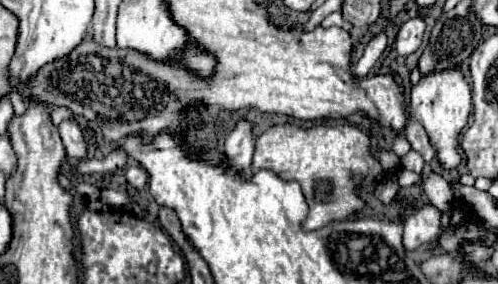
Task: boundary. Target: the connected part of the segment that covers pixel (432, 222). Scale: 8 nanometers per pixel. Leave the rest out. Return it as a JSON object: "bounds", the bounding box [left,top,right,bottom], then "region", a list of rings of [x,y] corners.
{"bounds":[403,204,443,250],"region":[[[433,204],[419,206],[404,224],[403,246],[405,250],[415,250],[427,242],[431,242],[441,232],[441,216],[443,212]]]}

